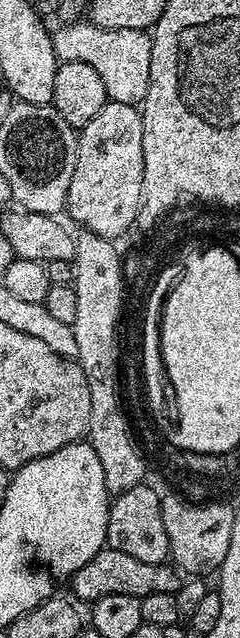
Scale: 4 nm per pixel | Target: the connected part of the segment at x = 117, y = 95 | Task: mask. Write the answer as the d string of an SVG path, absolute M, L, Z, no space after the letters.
M90 22L61 24L51 32L53 49L61 62L87 62L103 78L109 100L140 105L147 94L151 74L153 37L143 29L103 29Z

